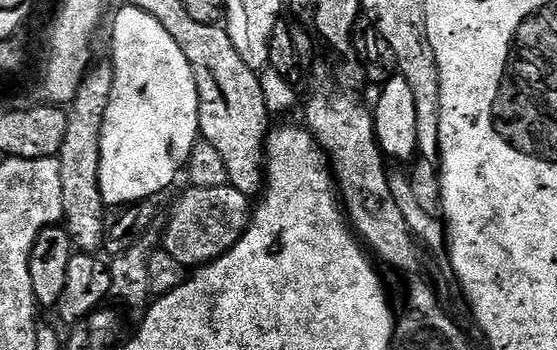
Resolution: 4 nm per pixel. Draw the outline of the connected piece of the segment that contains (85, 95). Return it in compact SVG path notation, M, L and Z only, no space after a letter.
M104 60L93 68L92 75L90 70L81 81L68 110L66 140L62 140L58 155L62 172L62 225L67 230L73 247L86 254L96 254L103 247L106 233L106 207L100 191L100 145L106 108L110 108L115 71L111 61Z

